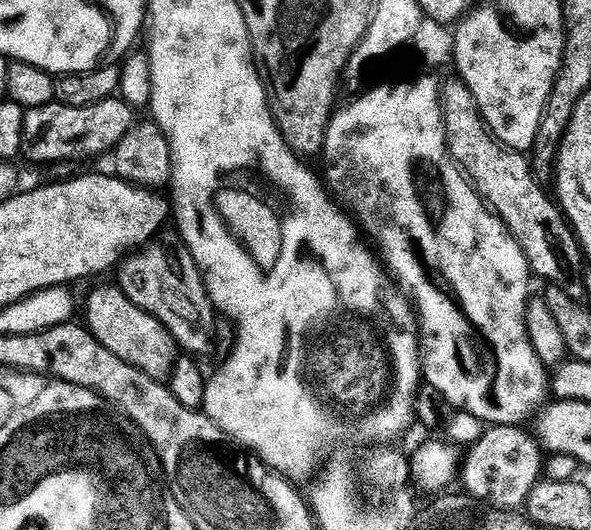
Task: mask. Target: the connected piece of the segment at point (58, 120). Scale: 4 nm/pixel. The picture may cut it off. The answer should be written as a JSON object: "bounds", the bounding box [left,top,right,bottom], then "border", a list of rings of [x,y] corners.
{"bounds":[21,95,137,165],"border":[[[118,95],[101,103],[93,103],[89,107],[69,107],[58,103],[33,107],[26,110],[25,123],[21,127],[21,157],[22,160],[36,161],[39,165],[51,165],[54,161],[79,161],[82,157],[110,154],[135,124],[137,124],[136,110]]]}

